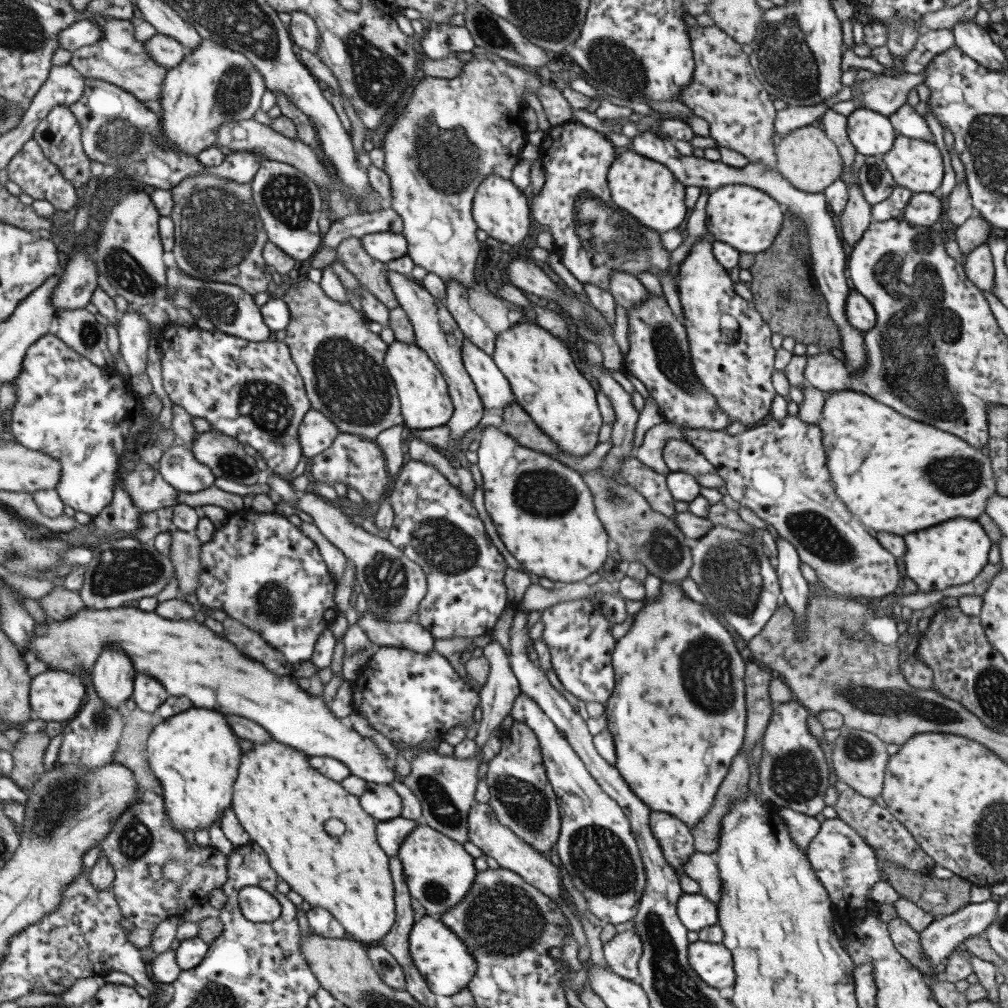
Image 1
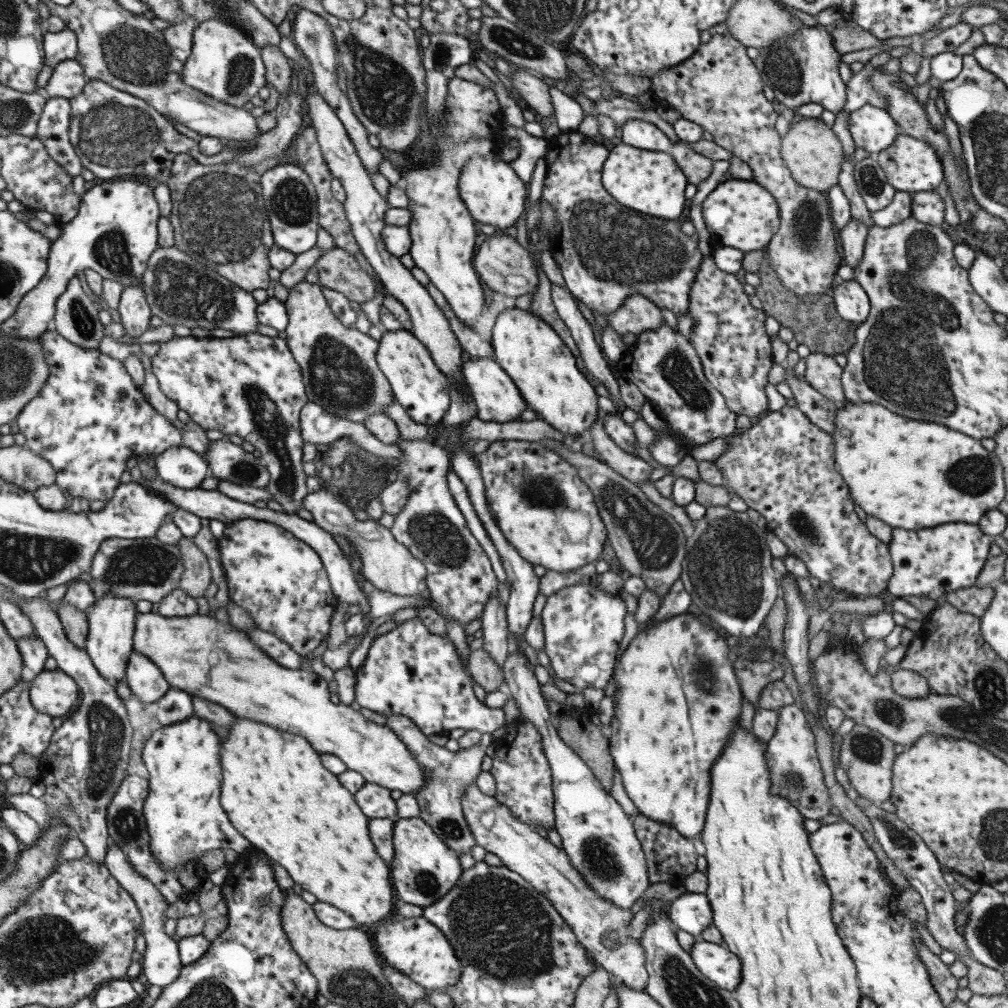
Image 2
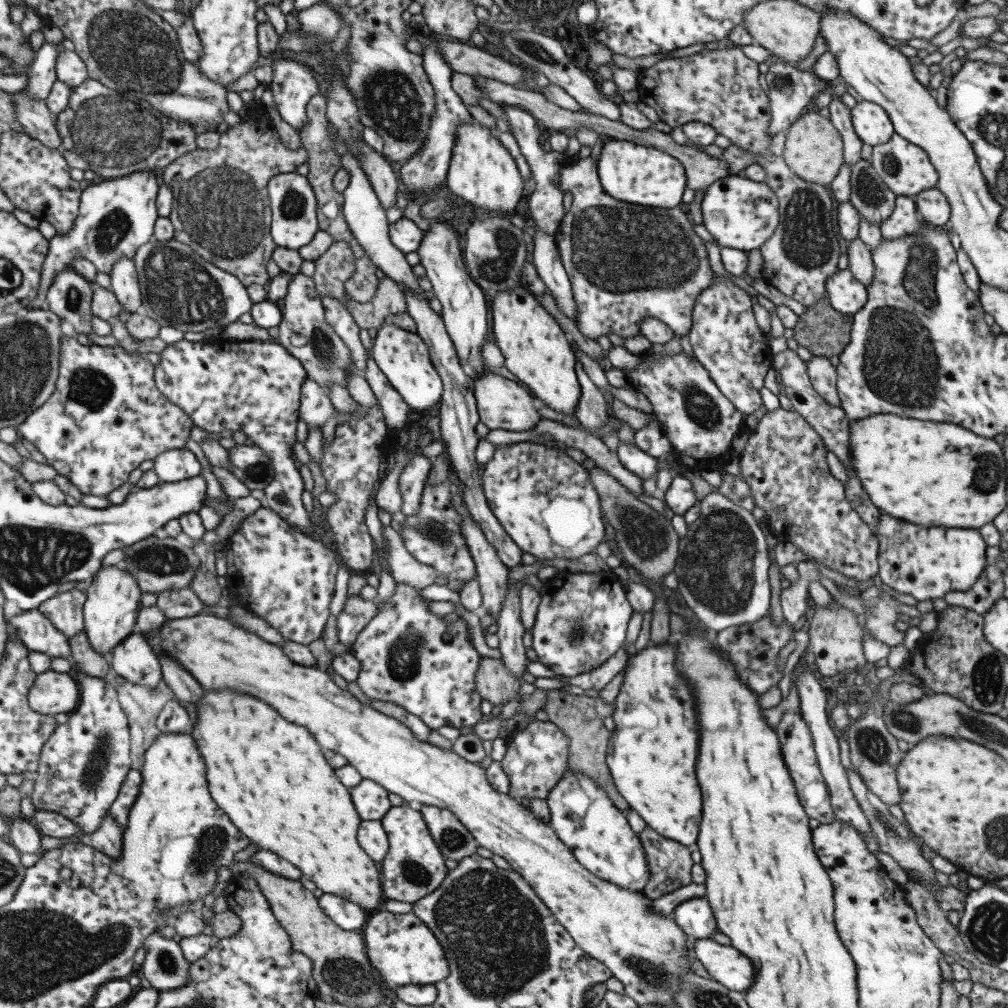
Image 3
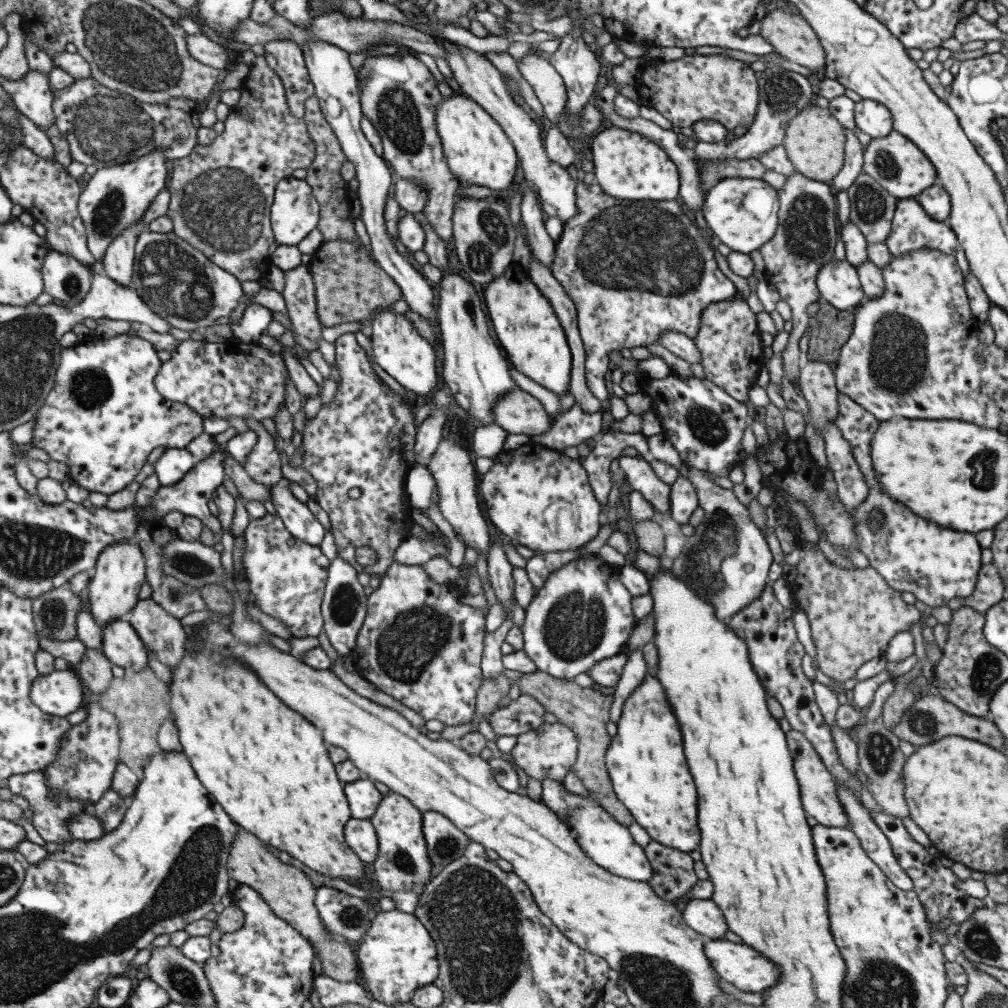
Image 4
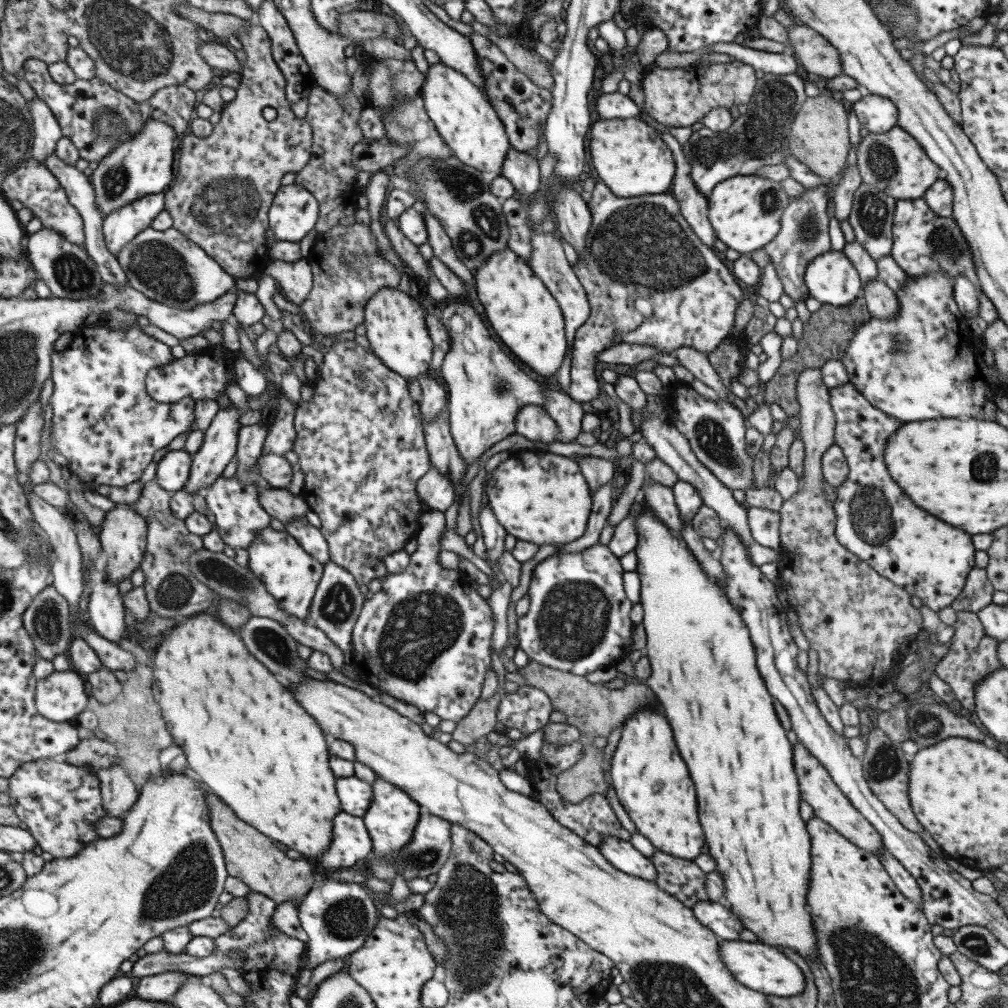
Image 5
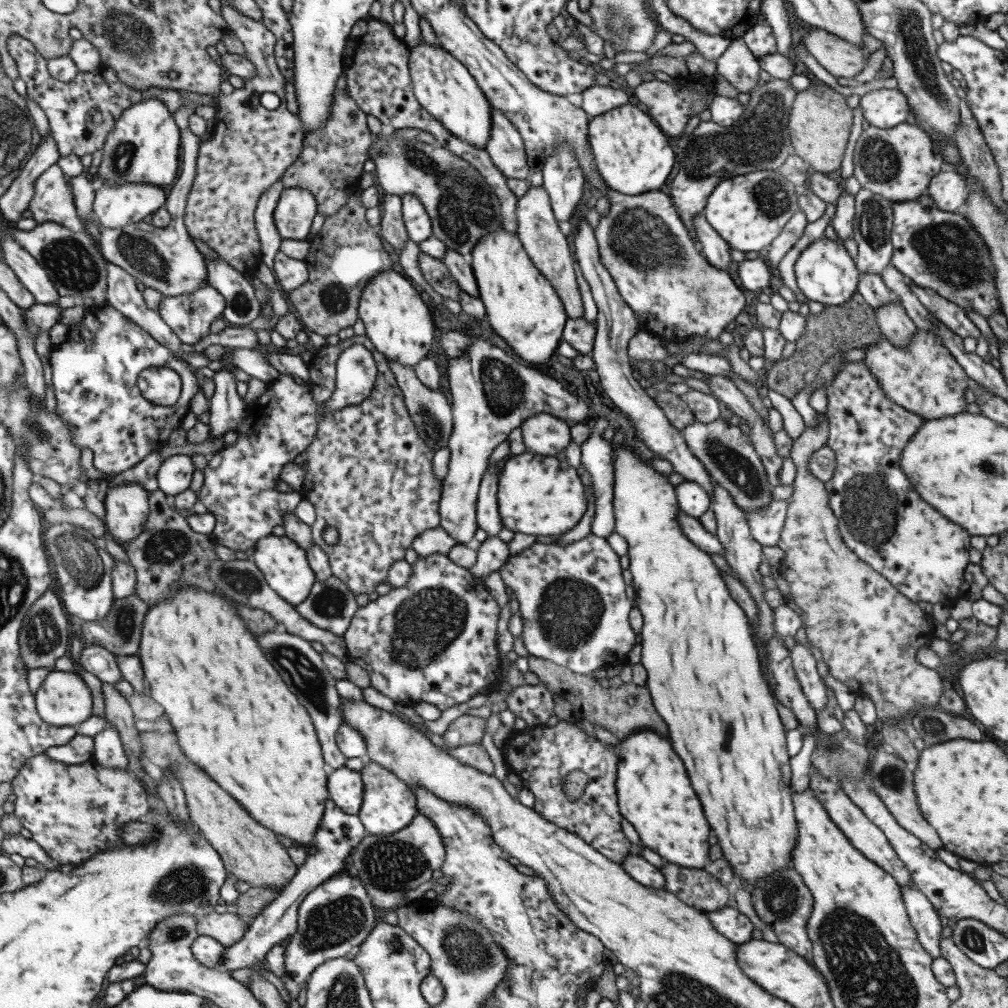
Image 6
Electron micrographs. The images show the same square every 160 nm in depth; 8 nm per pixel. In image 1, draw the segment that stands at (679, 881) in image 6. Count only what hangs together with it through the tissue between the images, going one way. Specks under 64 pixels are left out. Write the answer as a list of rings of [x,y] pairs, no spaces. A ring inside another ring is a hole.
[[[649,812],[648,823],[661,847],[663,858],[680,875],[684,862],[695,851],[690,828],[663,812]]]

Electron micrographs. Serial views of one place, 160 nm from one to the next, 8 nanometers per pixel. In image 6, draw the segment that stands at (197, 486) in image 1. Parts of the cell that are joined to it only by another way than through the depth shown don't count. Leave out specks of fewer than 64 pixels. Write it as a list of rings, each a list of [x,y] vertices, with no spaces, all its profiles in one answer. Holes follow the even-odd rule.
[[[171,455],[160,462],[156,473],[158,489],[167,496],[175,496],[188,488],[194,467],[187,455]]]

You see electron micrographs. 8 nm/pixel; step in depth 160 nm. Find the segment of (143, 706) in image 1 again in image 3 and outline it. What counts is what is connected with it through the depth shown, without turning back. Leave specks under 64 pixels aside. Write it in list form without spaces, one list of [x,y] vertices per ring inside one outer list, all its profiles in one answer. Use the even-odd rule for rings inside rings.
[[[131,633],[113,648],[110,655],[115,674],[131,684],[153,688],[162,681],[158,658],[143,635]]]

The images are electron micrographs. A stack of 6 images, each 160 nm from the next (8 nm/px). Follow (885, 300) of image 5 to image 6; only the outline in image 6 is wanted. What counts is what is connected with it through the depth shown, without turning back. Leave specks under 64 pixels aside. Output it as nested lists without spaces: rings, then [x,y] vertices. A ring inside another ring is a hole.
[[[889,302],[883,308],[875,309],[874,312],[879,331],[894,347],[907,346],[915,336],[917,328],[907,318],[901,306]]]

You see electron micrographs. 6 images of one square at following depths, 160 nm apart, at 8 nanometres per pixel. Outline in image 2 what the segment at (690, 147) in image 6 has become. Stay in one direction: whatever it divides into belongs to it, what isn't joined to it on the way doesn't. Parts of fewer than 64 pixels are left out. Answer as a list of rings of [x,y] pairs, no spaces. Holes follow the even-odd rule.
[[[801,25],[784,43],[775,41],[769,48],[759,49],[759,56],[752,60],[760,73],[762,83],[771,88],[775,105],[795,110],[802,104],[816,102],[834,115],[844,107],[846,85],[837,73],[839,54],[832,47],[830,32],[823,25]]]

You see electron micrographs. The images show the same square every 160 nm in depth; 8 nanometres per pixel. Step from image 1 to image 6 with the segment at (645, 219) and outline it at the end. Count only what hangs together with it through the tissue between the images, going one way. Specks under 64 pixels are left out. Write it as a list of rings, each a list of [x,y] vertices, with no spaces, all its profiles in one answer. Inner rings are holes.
[[[629,102],[588,118],[586,135],[598,175],[615,192],[635,196],[659,191],[672,177],[675,169],[672,140],[645,111]]]

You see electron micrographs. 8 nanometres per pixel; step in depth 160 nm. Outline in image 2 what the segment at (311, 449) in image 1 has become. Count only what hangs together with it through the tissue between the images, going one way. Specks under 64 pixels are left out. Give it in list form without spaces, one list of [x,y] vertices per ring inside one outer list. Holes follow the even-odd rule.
[[[305,402],[299,415],[300,437],[307,444],[327,444],[341,437],[350,439],[363,450],[383,461],[399,458],[400,448],[396,444],[385,444],[377,440],[363,423],[337,418],[329,410],[313,402]]]

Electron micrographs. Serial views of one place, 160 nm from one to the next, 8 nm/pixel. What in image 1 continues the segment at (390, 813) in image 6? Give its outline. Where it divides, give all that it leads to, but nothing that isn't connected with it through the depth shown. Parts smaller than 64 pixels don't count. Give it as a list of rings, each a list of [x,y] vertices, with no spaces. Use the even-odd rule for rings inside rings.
[[[418,824],[406,834],[396,857],[401,861],[401,872],[411,898],[415,898],[425,909],[425,915],[438,918],[442,912],[447,912],[469,892],[477,871],[473,868],[473,857],[452,838]]]

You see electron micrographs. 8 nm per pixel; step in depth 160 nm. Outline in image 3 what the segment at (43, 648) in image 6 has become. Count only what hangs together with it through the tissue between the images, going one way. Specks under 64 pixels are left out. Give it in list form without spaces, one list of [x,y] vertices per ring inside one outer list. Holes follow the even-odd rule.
[[[81,585],[63,593],[56,593],[41,602],[36,609],[69,638],[83,628],[82,606],[85,599],[86,593]]]

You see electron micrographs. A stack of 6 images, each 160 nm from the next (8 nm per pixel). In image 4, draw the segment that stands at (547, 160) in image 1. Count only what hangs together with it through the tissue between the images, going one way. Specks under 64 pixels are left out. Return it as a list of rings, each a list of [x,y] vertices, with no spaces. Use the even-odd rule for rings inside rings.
[[[581,181],[576,182],[574,193],[577,212],[562,224],[562,231],[554,243],[549,270],[571,297],[576,310],[578,336],[585,353],[584,381],[587,392],[605,403],[609,392],[603,376],[608,369],[609,352],[658,343],[661,332],[677,332],[693,340],[701,328],[701,312],[709,304],[733,300],[736,290],[718,270],[707,239],[677,199],[613,200],[595,182],[586,186]]]

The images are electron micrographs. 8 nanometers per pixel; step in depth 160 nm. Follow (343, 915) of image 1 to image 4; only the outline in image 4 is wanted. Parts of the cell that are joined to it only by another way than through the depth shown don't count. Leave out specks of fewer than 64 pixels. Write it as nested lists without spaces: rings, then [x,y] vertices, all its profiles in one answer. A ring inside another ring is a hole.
[[[203,648],[200,650],[185,649],[182,654],[181,660],[176,668],[171,668],[172,681],[168,690],[168,707],[171,714],[171,718],[174,720],[177,727],[177,737],[179,737],[179,743],[181,744],[182,754],[187,758],[191,769],[193,770],[199,783],[207,789],[210,796],[213,796],[213,800],[216,801],[229,819],[243,830],[254,834],[261,842],[277,848],[281,852],[287,852],[289,856],[299,860],[301,864],[304,864],[307,868],[323,875],[326,880],[337,878],[351,883],[357,883],[359,877],[363,875],[363,864],[357,855],[348,847],[343,836],[343,829],[345,823],[351,819],[349,814],[349,808],[347,806],[347,800],[343,796],[343,784],[336,778],[334,765],[329,760],[327,755],[327,745],[323,743],[322,734],[308,721],[305,720],[298,712],[293,709],[287,708],[284,704],[281,704],[261,682],[259,678],[247,670],[245,666],[241,664],[235,664],[231,660],[227,662],[219,662],[217,656],[209,654],[209,652],[203,652]]]

